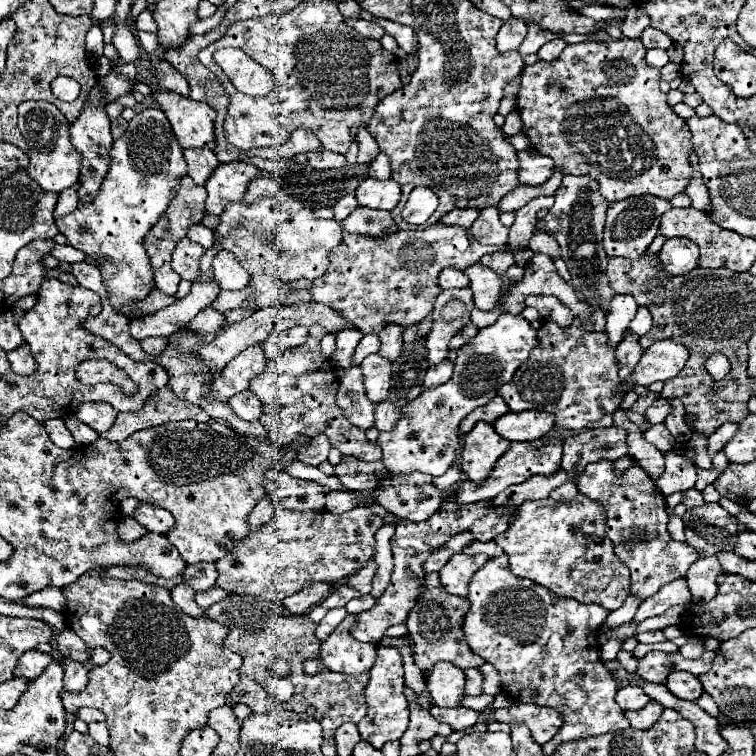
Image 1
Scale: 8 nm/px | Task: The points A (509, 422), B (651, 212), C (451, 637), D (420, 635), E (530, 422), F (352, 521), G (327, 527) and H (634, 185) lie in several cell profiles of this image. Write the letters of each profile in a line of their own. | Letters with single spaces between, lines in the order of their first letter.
A E
B
C D
F G
H

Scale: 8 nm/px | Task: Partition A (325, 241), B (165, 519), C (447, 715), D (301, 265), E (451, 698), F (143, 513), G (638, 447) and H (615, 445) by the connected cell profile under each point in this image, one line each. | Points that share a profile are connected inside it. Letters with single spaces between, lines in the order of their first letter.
A D
B F
C
E
G
H

